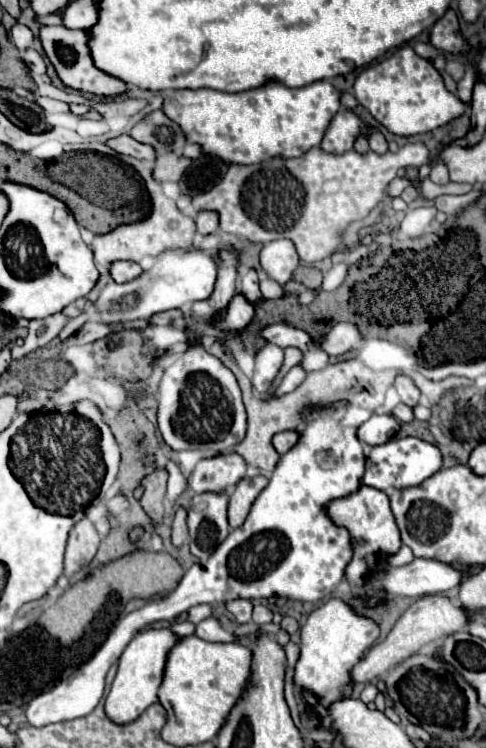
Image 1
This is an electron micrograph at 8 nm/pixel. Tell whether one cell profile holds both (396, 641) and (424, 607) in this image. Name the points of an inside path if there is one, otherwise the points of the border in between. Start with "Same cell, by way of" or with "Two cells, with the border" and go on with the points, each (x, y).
Same cell, by way of (414, 630)

